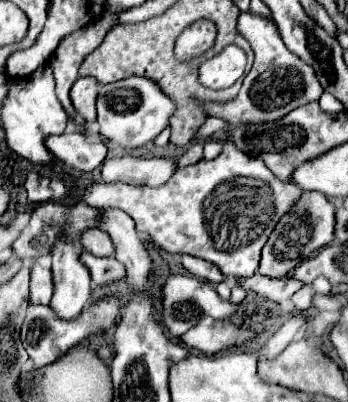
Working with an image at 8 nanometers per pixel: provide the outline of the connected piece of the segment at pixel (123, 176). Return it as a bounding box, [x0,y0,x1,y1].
[102,158,176,186]

